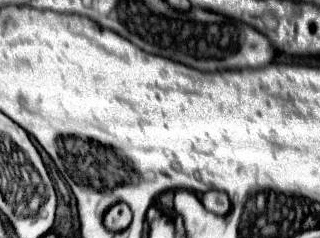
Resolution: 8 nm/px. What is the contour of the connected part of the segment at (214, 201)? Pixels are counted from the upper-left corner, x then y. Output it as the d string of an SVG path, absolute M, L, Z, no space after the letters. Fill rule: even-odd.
M206 192L202 194L202 204L204 208L218 212L218 214L226 214L230 204L228 204L228 196L224 192Z

